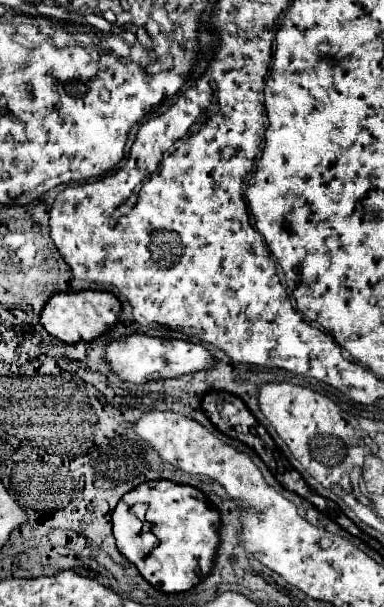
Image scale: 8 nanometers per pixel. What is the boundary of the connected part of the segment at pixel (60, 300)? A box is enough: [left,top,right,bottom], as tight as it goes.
[40,291,122,345]

